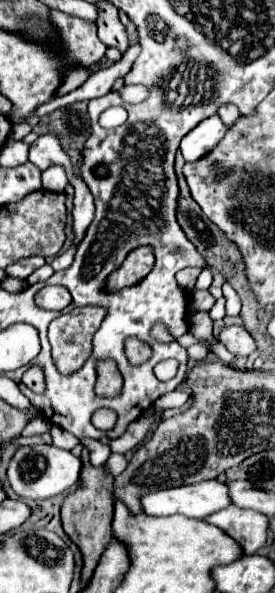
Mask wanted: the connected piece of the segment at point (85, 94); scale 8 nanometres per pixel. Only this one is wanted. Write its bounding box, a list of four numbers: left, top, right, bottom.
[35,42,141,117]

